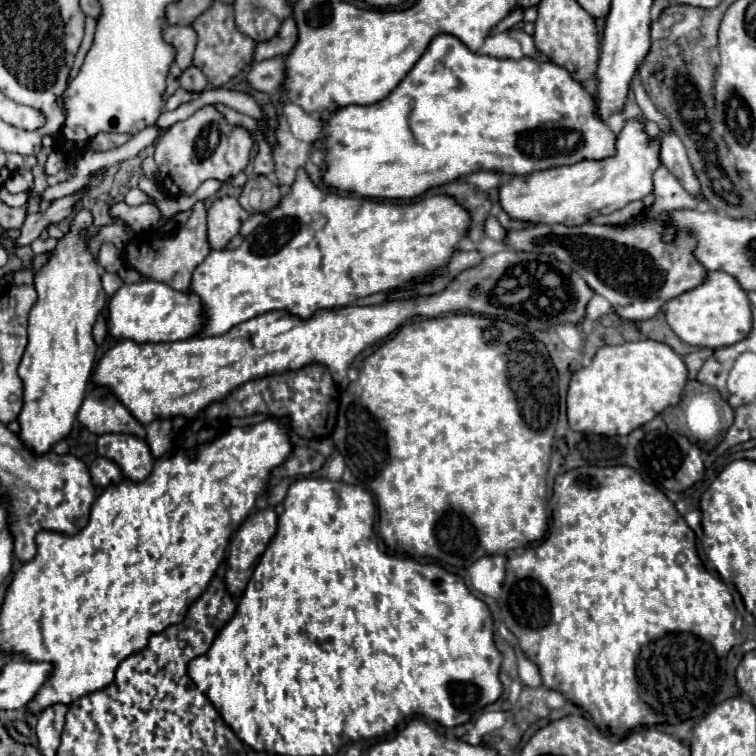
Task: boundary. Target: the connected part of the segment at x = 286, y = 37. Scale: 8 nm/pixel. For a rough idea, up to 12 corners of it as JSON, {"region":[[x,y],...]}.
{"region":[[294,18],[256,46],[256,62],[288,54],[296,44]]}

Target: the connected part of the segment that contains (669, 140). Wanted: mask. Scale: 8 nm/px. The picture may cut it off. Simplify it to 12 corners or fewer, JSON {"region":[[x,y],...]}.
{"region":[[662,132],[662,164],[688,194],[700,196],[700,182],[674,132]]}

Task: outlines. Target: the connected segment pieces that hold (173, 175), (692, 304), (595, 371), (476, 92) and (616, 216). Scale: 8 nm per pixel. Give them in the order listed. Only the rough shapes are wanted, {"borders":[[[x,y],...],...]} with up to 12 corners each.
{"borders":[[[216,106],[166,128],[158,184],[190,196],[248,166],[254,140]],[[708,272],[704,284],[664,306],[690,346],[746,338],[752,310],[738,280]],[[664,342],[602,346],[572,374],[570,428],[630,434],[678,404]],[[434,36],[322,120],[324,186],[416,198],[614,154],[566,68]],[[640,200],[612,214],[596,216],[590,224],[626,224],[642,214]]]}

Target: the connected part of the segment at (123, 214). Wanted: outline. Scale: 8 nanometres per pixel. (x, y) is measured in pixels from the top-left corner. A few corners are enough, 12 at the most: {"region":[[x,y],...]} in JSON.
{"region":[[152,202],[112,206],[116,220],[136,232],[158,228],[162,212]]}

